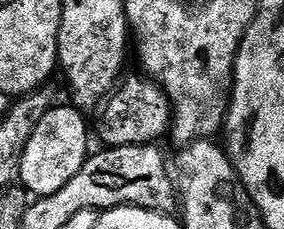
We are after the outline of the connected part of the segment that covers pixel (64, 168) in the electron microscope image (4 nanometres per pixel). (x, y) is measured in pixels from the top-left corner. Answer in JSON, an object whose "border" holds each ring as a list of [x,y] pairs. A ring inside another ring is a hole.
{"border":[[[52,105],[42,120],[37,124],[33,136],[29,136],[29,144],[25,144],[25,152],[21,156],[18,181],[28,195],[44,198],[57,192],[81,172],[87,163],[87,122],[84,111],[74,105]]]}

